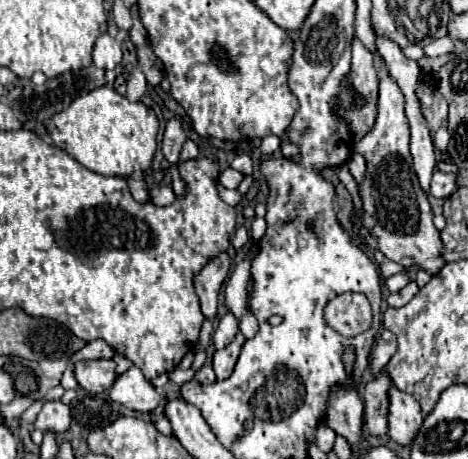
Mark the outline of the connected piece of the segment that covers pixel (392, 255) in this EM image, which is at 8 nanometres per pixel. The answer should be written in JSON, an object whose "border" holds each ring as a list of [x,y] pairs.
{"border":[[[383,76],[379,82],[379,100],[377,100],[377,118],[373,128],[355,144],[367,160],[367,172],[359,184],[361,196],[361,216],[353,212],[353,218],[359,218],[361,226],[357,236],[363,244],[373,250],[383,252],[389,260],[403,264],[405,268],[419,264],[425,272],[437,274],[445,260],[439,254],[441,238],[439,230],[433,226],[433,212],[427,202],[427,194],[421,190],[419,180],[415,178],[413,158],[409,154],[409,126],[403,110],[403,94],[391,76]]]}

